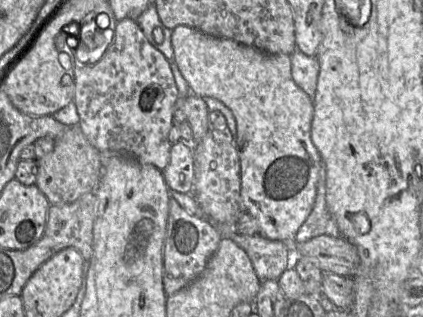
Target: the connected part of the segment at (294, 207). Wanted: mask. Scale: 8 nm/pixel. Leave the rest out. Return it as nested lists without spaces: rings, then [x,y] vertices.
[[[183,25],[172,30],[172,47],[173,60],[191,93],[218,99],[235,117],[240,196],[244,211],[257,222],[258,235],[292,243],[313,209],[323,164],[311,141],[313,99],[292,80],[290,56],[266,53]]]

